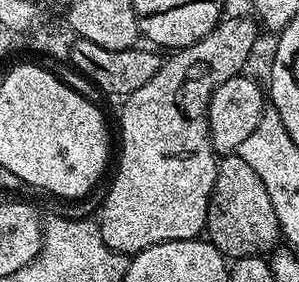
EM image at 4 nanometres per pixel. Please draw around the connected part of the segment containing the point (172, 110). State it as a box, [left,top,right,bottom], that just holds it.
[98,16,257,255]

